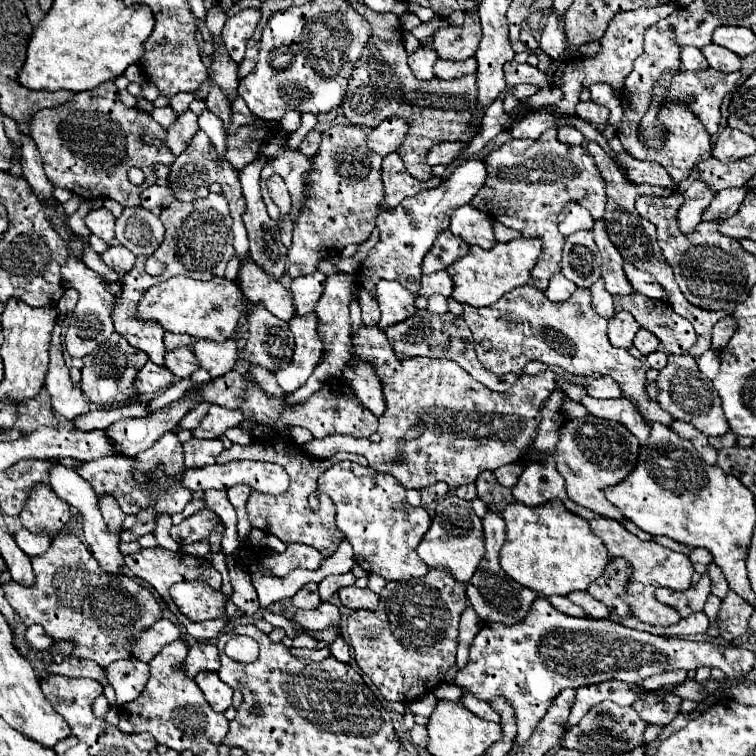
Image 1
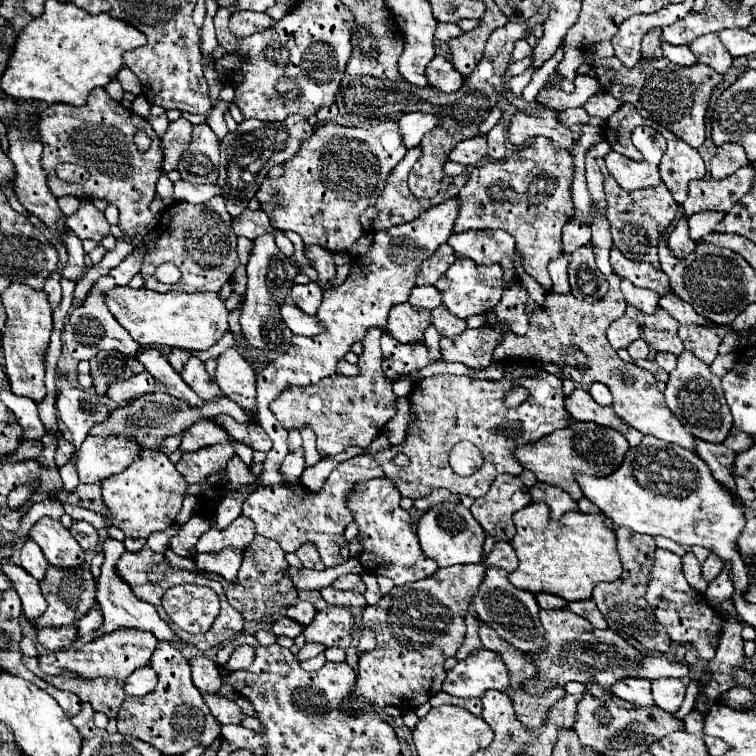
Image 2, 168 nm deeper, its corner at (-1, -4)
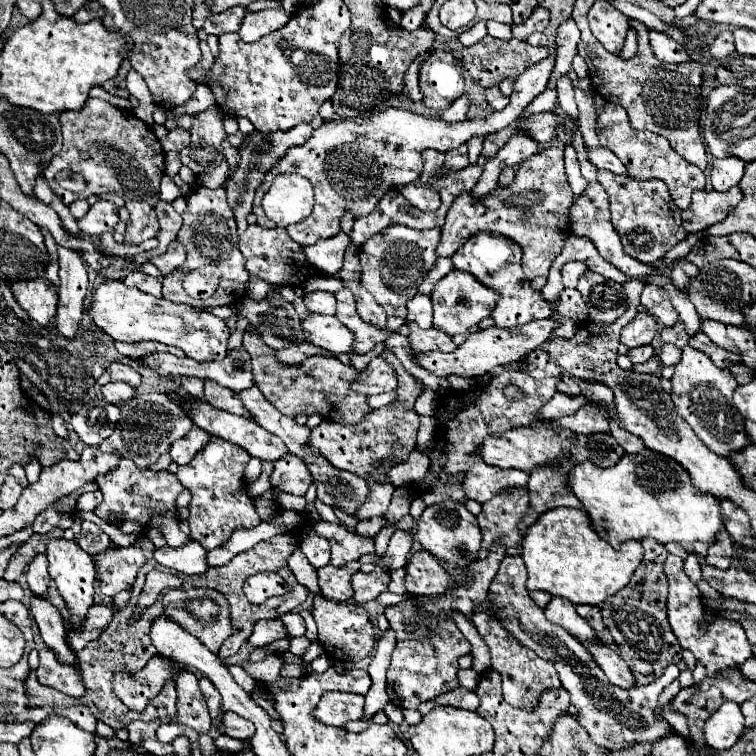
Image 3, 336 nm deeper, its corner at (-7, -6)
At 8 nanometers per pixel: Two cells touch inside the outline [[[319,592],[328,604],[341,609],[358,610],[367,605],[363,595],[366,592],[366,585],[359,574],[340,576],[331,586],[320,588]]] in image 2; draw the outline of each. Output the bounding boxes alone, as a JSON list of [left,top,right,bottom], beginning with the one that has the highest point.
[[331,573,366,594],[319,586,367,610]]

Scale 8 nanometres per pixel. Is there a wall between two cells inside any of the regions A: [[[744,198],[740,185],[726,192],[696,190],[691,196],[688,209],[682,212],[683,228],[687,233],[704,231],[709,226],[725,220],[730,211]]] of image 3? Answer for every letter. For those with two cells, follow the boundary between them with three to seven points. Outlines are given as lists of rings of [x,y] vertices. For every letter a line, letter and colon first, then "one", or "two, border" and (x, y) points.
A: one

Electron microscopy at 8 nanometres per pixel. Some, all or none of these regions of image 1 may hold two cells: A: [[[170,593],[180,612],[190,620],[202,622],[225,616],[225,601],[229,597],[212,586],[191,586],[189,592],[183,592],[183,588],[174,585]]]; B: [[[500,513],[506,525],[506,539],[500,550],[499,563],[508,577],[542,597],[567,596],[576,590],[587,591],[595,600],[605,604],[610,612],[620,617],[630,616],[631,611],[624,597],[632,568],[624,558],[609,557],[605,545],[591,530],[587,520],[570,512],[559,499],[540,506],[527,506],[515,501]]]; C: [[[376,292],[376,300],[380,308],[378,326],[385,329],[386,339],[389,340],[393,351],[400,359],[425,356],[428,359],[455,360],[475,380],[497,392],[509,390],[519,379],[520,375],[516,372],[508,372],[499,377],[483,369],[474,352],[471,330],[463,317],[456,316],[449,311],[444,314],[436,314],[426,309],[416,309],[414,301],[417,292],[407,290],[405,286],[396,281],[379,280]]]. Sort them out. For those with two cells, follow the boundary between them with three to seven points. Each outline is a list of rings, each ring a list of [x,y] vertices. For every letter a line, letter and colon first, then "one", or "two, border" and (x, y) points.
A: one
B: two, border (611, 558), (606, 563), (602, 573), (586, 590)
C: two, border (416, 310), (406, 318), (384, 328)

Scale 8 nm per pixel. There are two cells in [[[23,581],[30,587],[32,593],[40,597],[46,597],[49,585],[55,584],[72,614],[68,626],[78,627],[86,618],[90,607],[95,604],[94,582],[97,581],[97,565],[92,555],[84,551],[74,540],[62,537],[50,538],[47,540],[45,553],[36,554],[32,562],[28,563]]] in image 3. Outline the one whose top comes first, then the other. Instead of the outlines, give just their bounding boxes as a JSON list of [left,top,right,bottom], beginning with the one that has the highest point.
[[45,538,97,627],[23,553,53,597]]

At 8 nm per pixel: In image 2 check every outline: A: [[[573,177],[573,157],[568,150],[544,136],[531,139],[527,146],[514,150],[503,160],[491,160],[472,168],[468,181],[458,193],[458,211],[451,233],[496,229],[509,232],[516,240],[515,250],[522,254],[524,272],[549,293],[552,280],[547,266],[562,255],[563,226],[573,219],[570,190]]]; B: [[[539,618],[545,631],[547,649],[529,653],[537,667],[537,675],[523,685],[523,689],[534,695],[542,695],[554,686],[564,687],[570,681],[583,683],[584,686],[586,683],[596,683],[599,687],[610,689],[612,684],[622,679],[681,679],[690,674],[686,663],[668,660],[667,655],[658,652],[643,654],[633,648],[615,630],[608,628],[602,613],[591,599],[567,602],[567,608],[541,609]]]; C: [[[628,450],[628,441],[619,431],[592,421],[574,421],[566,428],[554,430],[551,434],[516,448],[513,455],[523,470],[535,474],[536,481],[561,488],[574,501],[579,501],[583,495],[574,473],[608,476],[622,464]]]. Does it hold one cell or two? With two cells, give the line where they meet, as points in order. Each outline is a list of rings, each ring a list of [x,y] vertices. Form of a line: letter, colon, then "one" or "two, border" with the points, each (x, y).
A: one
B: two, border (567, 608), (584, 617), (595, 627), (599, 629), (607, 628)
C: one

